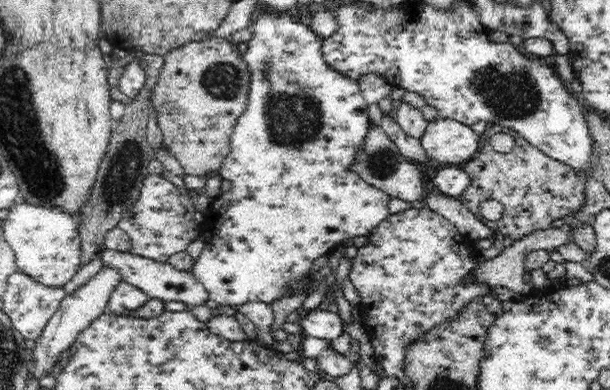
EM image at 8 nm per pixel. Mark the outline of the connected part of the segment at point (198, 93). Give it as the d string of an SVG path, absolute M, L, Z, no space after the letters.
M213 37L189 40L182 47L173 48L163 55L164 64L159 71L160 81L154 89L154 109L158 113L158 127L164 135L166 150L174 153L186 175L198 177L218 175L224 159L231 153L231 137L238 119L244 114L249 96L250 67L242 61L236 44L228 37Z

